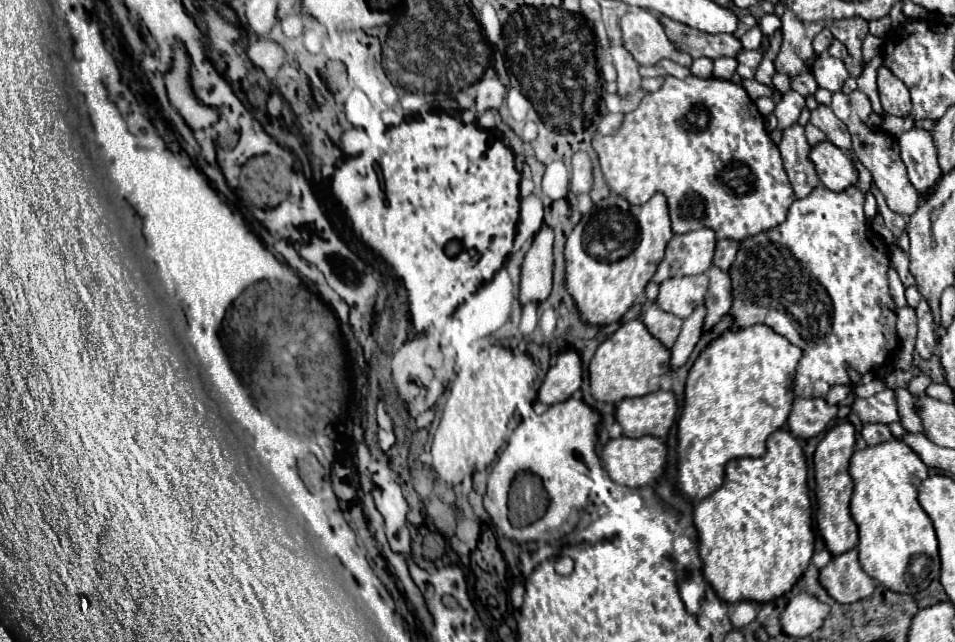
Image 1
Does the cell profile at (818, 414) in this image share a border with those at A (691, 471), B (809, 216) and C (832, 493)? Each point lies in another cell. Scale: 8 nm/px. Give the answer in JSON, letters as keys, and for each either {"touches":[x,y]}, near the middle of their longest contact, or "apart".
{"A":{"touches":[789,412]},"B":{"touches":[809,397]},"C":{"touches":[827,428]}}

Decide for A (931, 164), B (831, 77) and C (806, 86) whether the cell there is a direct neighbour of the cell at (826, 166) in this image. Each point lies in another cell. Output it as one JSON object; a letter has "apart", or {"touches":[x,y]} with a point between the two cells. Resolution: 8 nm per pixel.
{"A":"apart","B":"apart","C":"apart"}

